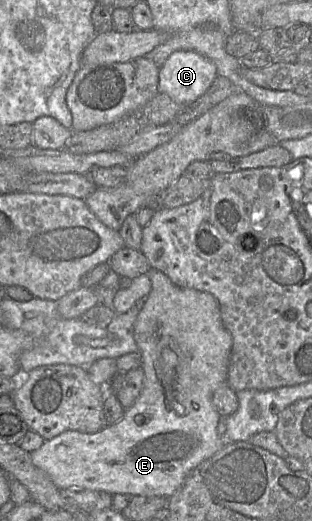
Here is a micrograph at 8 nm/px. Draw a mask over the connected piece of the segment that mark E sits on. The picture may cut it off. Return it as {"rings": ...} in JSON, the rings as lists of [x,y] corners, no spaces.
{"rings":[[[149,268],[148,276],[151,279],[152,288],[147,297],[140,302],[141,309],[134,323],[134,339],[141,354],[141,367],[144,371],[144,380],[141,393],[132,407],[125,409],[123,418],[112,426],[104,427],[96,433],[81,433],[78,431],[65,431],[51,440],[44,440],[44,444],[30,453],[33,464],[48,474],[54,485],[59,490],[64,489],[88,489],[93,491],[105,491],[110,495],[125,494],[133,496],[155,497],[162,496],[169,498],[183,485],[186,477],[200,463],[211,458],[226,443],[218,435],[217,426],[220,415],[212,404],[214,391],[227,384],[228,367],[232,349],[232,335],[225,328],[220,307],[217,299],[208,292],[183,288],[174,284],[165,274],[159,270]]]}

